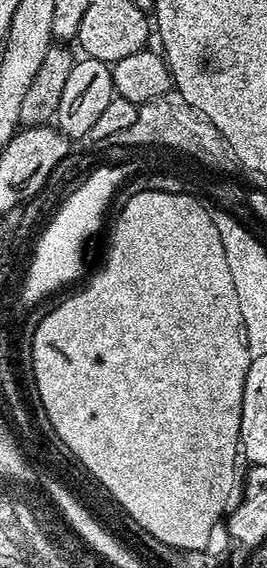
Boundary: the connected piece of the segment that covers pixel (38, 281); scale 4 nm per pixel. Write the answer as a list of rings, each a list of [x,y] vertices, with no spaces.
[[[113,164],[104,165],[101,169],[94,170],[84,182],[80,181],[72,190],[77,189],[64,197],[67,202],[64,212],[56,218],[55,225],[49,228],[39,245],[31,277],[28,278],[28,296],[55,294],[55,289],[62,288],[67,281],[74,280],[83,271],[84,248],[87,247],[88,240],[103,227],[104,212],[109,211],[112,198],[117,194],[115,180],[125,172]]]

